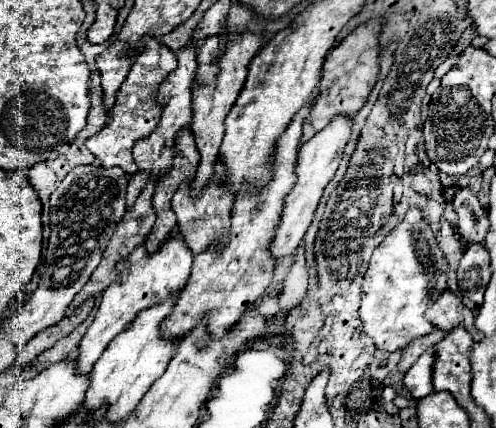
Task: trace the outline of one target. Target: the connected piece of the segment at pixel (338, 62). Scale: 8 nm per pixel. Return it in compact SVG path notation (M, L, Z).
M368 20L366 24L360 24L350 36L346 36L344 42L340 42L326 58L326 64L322 68L322 80L318 84L320 94L314 100L312 112L304 120L304 134L302 144L310 140L316 132L320 132L334 114L348 114L354 116L366 102L368 94L372 92L378 72L380 72L380 48L378 48L378 36L382 32L382 20Z

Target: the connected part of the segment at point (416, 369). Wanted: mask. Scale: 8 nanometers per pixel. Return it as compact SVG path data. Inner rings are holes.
M434 348L426 350L426 354L422 354L416 360L416 364L406 372L404 386L408 388L414 400L420 400L432 392L432 364L434 364Z

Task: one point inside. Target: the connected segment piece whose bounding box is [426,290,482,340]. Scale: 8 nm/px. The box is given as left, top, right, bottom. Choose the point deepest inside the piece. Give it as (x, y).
(448, 311)

